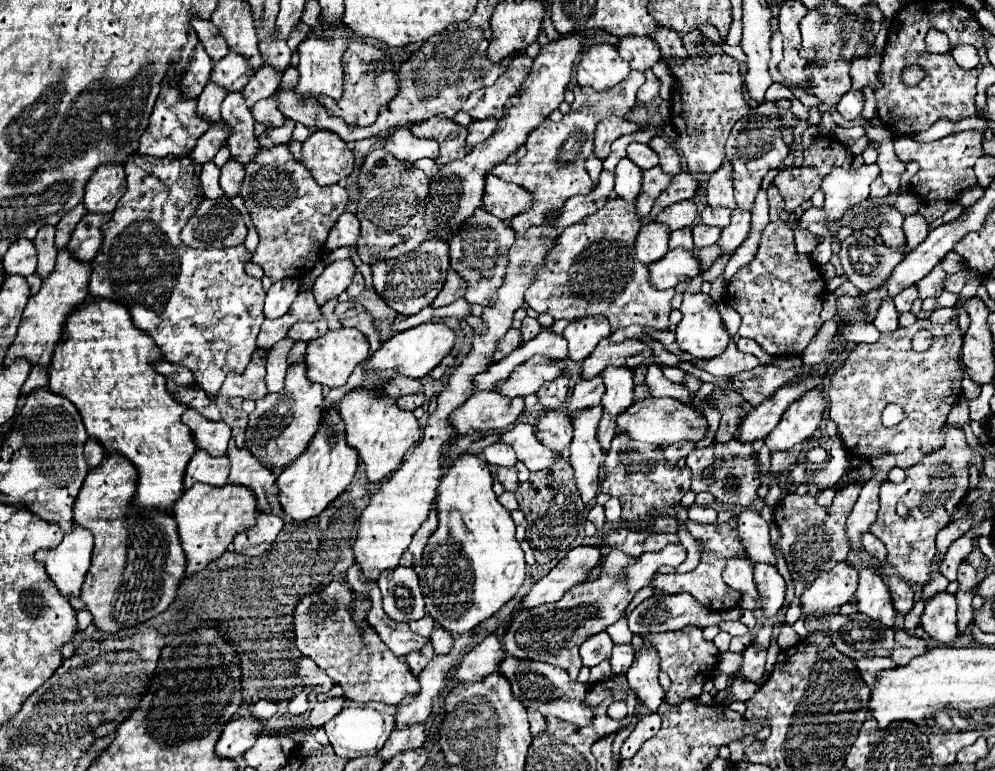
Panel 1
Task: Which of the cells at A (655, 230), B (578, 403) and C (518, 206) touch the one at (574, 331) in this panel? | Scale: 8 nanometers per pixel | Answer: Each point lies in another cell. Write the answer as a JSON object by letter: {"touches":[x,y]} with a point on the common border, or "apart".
{"A":"apart","B":"apart","C":"apart"}

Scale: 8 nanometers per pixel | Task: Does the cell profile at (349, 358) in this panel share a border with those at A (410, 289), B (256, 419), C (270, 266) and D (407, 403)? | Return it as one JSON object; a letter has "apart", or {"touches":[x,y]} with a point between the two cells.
{"A":"apart","B":{"touches":[310,379]},"C":"apart","D":"apart"}

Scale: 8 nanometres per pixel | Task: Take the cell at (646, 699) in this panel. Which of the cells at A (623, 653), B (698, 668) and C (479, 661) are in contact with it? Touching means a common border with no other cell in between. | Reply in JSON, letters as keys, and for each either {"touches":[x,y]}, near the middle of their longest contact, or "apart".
{"A":{"touches":[630,666]},"B":{"touches":[656,653]},"C":"apart"}

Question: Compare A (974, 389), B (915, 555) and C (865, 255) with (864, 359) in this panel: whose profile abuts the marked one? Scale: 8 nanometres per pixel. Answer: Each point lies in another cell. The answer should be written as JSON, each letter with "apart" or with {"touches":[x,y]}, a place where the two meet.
{"A":{"touches":[961,370]},"B":{"touches":[930,452]},"C":"apart"}

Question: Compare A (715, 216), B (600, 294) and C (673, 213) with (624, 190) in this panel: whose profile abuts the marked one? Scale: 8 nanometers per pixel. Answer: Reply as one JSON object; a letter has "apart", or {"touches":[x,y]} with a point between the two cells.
{"A":"apart","B":{"touches":[625,201]},"C":"apart"}

